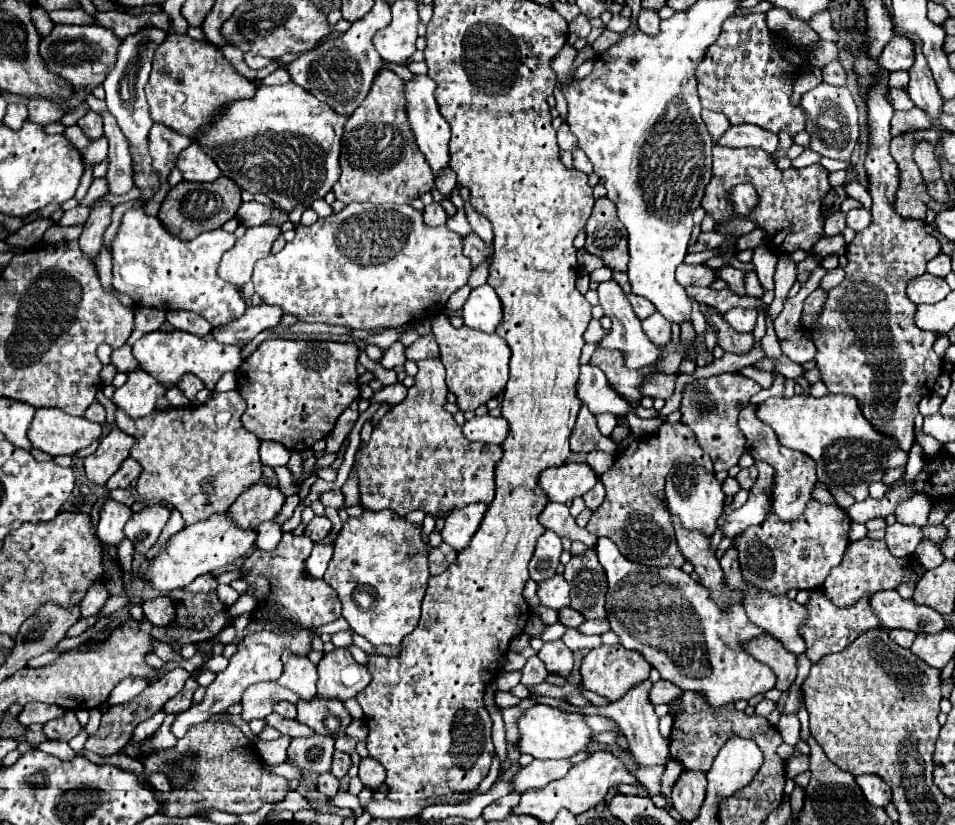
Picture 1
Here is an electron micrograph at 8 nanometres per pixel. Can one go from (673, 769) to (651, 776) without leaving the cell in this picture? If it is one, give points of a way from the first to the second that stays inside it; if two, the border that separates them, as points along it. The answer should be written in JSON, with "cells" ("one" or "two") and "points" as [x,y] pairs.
{"cells":"two","points":[[665,766],[665,770],[661,781],[661,790],[662,795],[665,798],[671,798]]}

